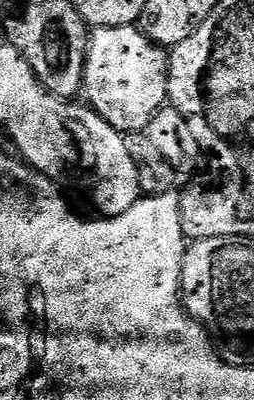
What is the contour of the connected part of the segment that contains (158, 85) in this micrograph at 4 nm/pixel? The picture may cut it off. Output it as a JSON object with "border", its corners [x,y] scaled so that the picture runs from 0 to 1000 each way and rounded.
{"border":[[[539,65],[378,68],[339,100],[315,238],[335,265],[472,333],[543,333],[657,255],[661,138]]]}

